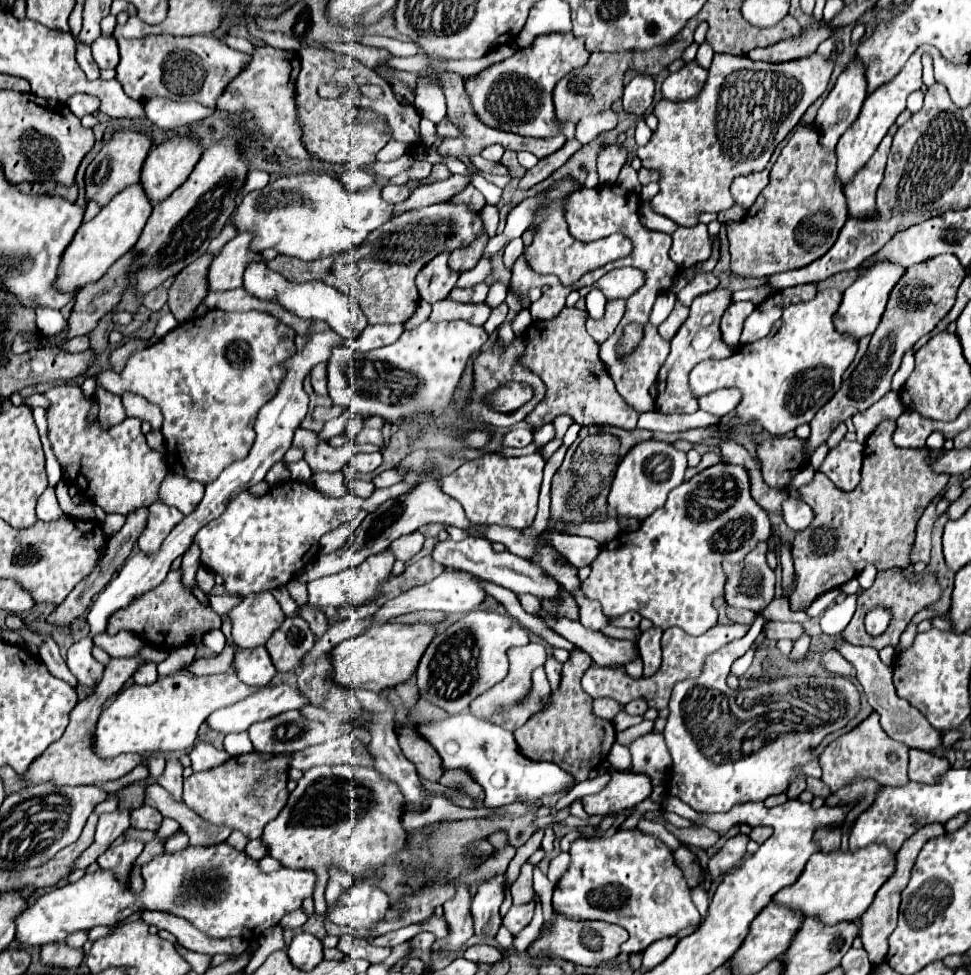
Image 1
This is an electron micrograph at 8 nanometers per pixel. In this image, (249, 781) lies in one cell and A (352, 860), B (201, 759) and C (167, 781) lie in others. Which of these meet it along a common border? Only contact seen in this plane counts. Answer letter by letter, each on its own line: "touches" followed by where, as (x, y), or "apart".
A: touches (276, 816)
B: touches (211, 767)
C: touches (182, 791)

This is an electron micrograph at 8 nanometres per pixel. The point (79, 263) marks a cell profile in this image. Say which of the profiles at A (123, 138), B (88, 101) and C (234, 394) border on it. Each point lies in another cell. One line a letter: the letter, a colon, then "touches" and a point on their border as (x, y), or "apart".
A: touches (120, 192)
B: apart
C: apart

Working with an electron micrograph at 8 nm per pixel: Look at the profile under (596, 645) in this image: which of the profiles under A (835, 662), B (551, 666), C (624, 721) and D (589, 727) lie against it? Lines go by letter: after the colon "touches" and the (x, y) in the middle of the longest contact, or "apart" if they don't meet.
A: apart
B: apart
C: apart
D: touches (585, 652)

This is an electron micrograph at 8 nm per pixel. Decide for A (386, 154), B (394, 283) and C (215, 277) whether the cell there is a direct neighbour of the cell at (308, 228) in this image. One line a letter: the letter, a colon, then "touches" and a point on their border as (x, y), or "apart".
A: apart
B: touches (335, 253)
C: touches (250, 242)

